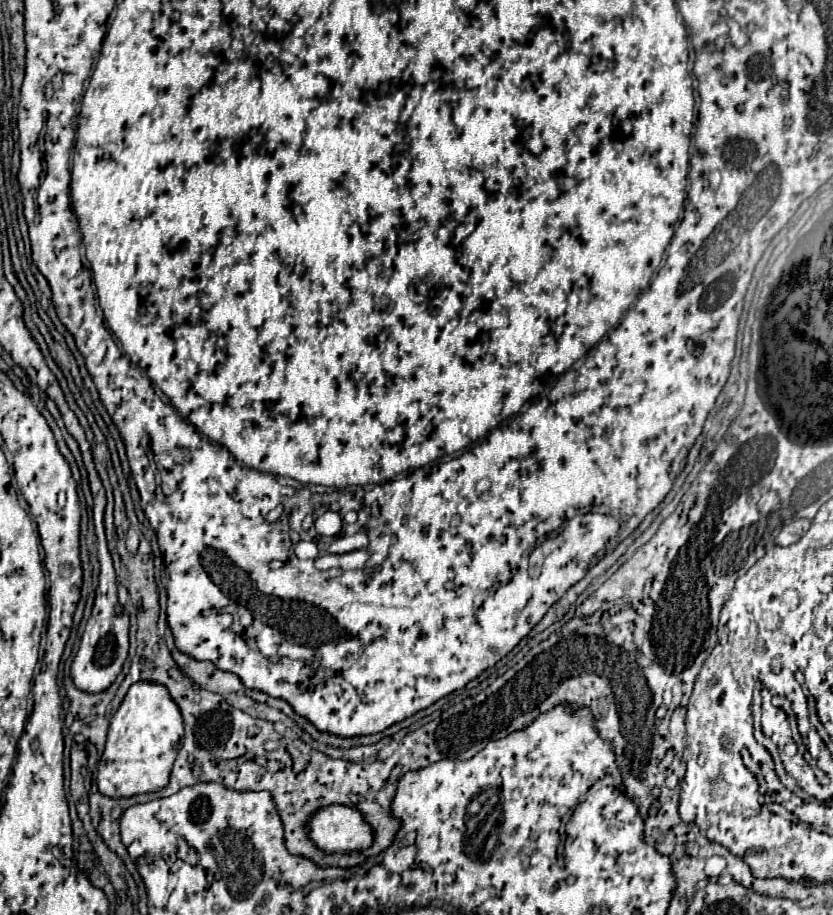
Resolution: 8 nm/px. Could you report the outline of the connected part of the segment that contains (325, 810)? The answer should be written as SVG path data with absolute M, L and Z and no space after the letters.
M330 804L330 806L320 806L312 818L304 824L308 830L308 838L316 844L326 854L344 854L344 852L360 852L372 846L374 842L374 832L370 824L366 822L364 814L356 810L354 806L344 806L344 804Z

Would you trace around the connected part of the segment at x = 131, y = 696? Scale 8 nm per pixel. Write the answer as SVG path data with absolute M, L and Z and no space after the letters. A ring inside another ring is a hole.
M136 682L110 720L108 740L98 764L98 790L108 798L130 798L168 786L174 758L184 736L182 714L164 686Z

